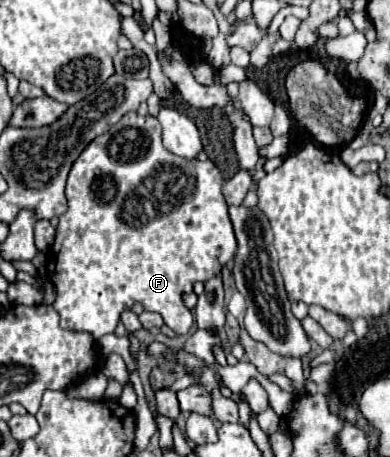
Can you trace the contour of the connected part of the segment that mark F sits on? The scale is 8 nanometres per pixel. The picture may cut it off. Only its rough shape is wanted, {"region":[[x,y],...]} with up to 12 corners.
{"region":[[125,114],[75,160],[47,272],[61,326],[183,294],[237,250],[211,160]]}

